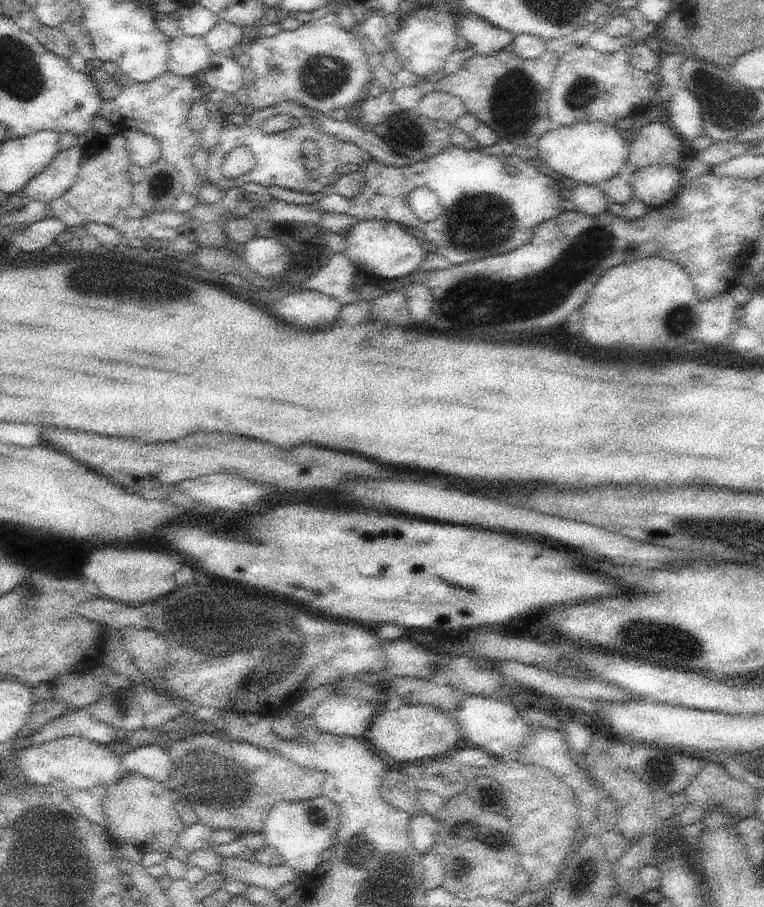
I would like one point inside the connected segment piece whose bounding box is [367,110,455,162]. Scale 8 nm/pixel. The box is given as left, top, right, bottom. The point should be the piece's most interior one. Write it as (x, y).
(411, 135)

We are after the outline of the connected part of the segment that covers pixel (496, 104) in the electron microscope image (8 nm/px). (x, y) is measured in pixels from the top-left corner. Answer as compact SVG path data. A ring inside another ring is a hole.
M507 46L497 54L475 54L473 58L465 60L463 68L457 74L439 80L435 84L435 90L457 96L465 104L467 114L473 114L479 122L489 126L499 140L509 140L515 144L515 148L525 146L529 152L533 152L539 138L553 128L549 120L547 90L551 86L559 60L561 54L549 50L545 50L535 60L523 60L513 52L513 46Z

